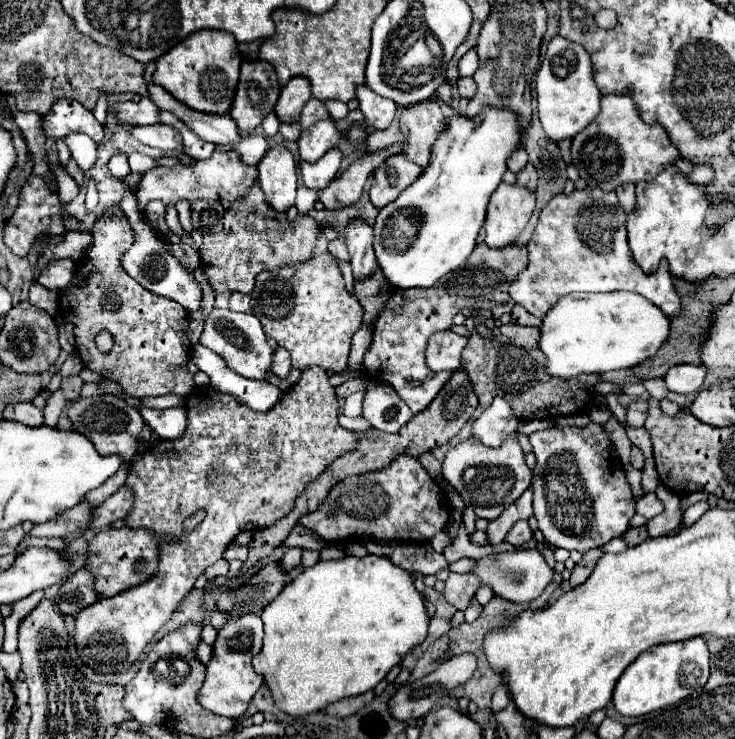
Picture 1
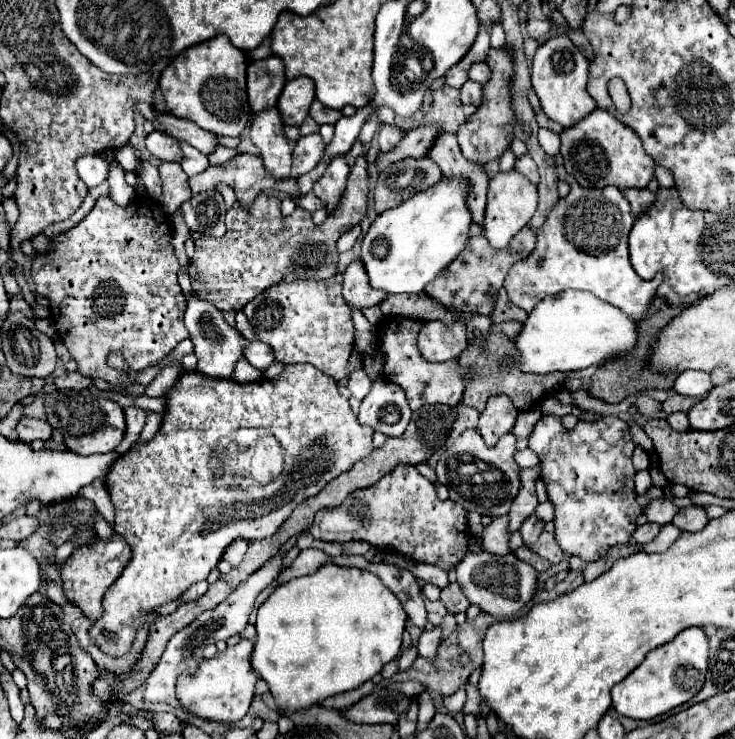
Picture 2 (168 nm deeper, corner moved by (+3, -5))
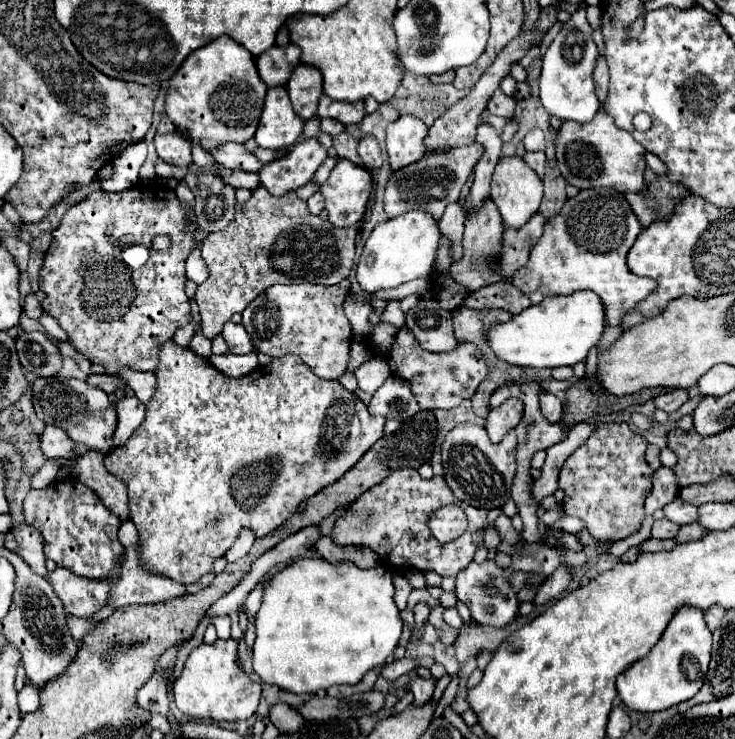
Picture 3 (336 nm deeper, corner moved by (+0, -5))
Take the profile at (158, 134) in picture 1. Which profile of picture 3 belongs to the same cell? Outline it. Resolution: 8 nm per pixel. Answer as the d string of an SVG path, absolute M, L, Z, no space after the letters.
M168 133L168 135L156 135L154 137L156 153L162 161L178 165L178 167L188 167L192 163L190 157L190 143L182 139L178 133Z

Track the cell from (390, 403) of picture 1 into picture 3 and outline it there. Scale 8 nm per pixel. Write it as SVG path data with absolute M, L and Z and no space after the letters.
M390 375L382 387L372 395L372 401L368 405L370 415L380 415L386 419L396 419L400 423L412 419L420 407L410 391L408 381Z

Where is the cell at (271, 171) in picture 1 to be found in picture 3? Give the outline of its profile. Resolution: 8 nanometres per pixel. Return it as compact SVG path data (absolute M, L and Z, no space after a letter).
M284 87L268 89L262 117L256 129L256 143L272 151L292 147L302 133L302 121L294 115Z

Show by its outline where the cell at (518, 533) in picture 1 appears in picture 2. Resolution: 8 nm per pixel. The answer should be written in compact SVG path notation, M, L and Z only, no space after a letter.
M531 515L523 525L521 525L521 533L523 533L523 541L525 545L531 545L537 541L537 537L541 535L545 523L541 519L537 519L537 515Z

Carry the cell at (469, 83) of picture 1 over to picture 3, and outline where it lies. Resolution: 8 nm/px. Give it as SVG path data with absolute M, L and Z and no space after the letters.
M500 89L488 99L488 107L486 107L492 115L500 115L500 117L512 117L514 115L514 99L504 95Z

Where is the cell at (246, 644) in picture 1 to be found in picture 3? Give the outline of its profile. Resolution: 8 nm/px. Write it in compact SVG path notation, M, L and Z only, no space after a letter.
M216 639L212 645L198 645L188 655L182 675L174 683L176 707L194 719L220 721L246 721L256 713L262 687L254 683L238 665L238 641Z

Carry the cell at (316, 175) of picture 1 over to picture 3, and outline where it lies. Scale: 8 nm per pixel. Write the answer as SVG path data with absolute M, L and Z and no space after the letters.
M338 159L328 181L320 187L326 199L328 221L336 227L356 225L366 209L370 195L370 175L364 167Z

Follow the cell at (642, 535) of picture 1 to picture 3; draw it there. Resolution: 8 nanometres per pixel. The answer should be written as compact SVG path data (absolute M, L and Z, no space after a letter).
M660 519L660 521L654 521L654 525L652 525L652 537L654 539L674 539L678 529L680 529L680 525L676 525L668 519Z

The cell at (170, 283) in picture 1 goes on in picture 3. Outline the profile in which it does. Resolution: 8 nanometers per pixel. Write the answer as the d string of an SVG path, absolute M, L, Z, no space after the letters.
M144 141L132 143L128 149L124 149L124 153L120 153L120 157L116 157L114 161L116 171L110 179L102 181L102 189L104 191L124 191L124 189L136 187L138 169L144 161L146 161L146 143Z

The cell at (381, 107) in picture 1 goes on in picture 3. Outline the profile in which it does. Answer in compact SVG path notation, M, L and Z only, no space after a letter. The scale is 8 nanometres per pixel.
M402 115L386 127L386 151L392 169L400 169L424 157L426 125L414 115Z

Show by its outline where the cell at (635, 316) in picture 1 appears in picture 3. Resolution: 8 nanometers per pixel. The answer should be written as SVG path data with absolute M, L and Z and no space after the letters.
M574 291L572 295L544 297L542 303L530 305L512 321L494 325L490 331L490 349L496 357L518 367L564 367L586 359L588 351L598 345L606 327L602 299L592 291Z

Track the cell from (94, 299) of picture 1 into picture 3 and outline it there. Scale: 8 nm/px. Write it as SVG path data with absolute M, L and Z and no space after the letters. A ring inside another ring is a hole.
M154 183L136 185L122 193L90 193L82 203L70 207L60 225L52 231L52 241L40 269L40 289L46 293L42 309L58 319L74 349L86 355L92 365L102 365L108 375L118 375L122 369L154 371L158 365L158 349L172 339L176 329L192 321L190 303L184 293L184 263L196 241L192 233L184 233L184 213L186 209L178 203L174 191ZM156 235L168 235L172 239L168 251L152 249L152 239ZM128 245L146 245L150 249L150 259L138 271L130 271L122 261L112 261L112 253L118 253L118 247L126 249Z

